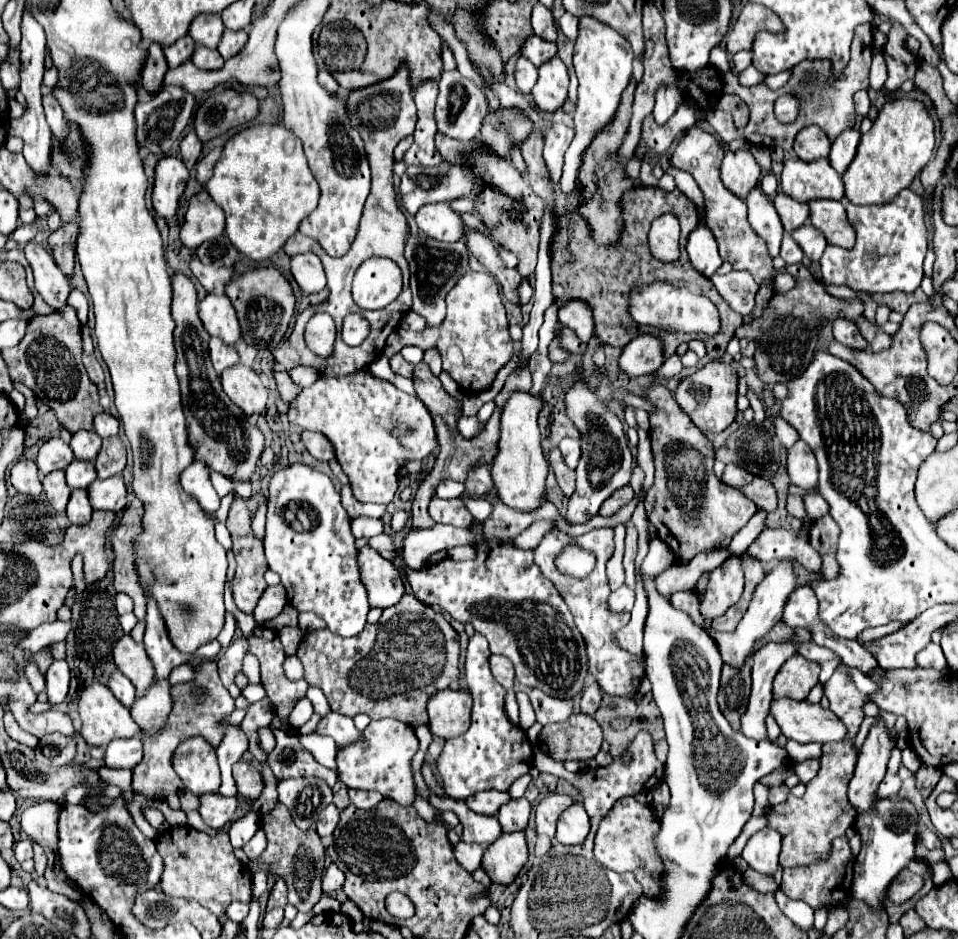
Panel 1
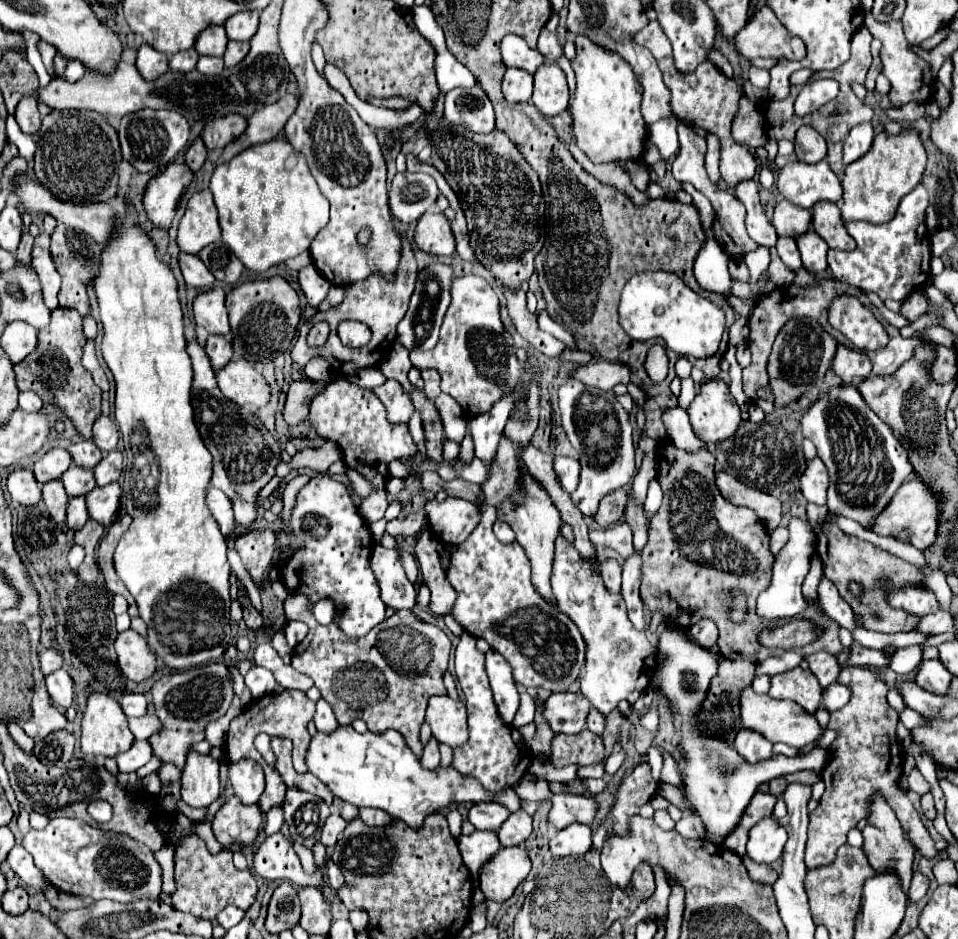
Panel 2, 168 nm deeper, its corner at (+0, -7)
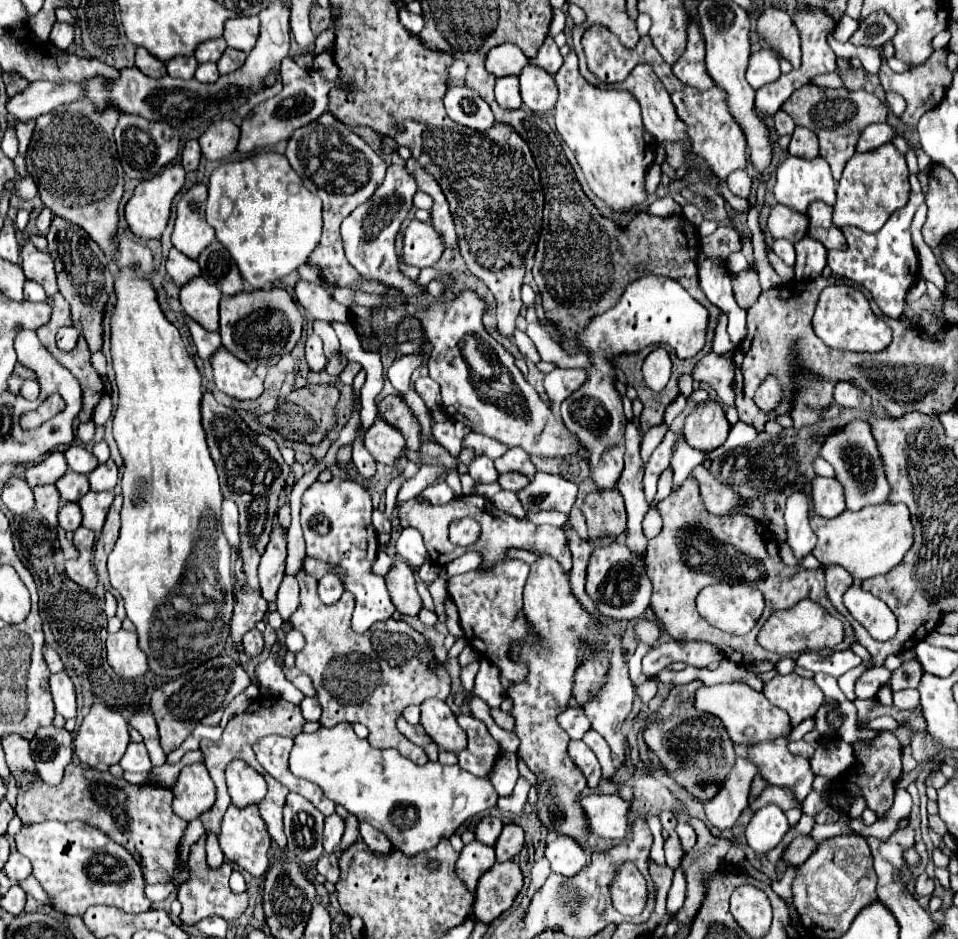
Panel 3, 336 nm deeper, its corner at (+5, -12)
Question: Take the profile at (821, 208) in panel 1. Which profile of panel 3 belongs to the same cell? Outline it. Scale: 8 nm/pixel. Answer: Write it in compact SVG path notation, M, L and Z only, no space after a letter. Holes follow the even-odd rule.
M821 201L811 203L807 211L807 217L809 217L807 235L811 239L821 241L827 249L845 249L845 235L841 233L839 227L833 225L831 215L833 215L833 209L827 203L821 203Z

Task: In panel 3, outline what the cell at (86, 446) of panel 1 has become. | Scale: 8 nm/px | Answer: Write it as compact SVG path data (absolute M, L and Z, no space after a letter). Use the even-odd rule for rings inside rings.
M69 445L65 449L65 459L71 471L77 471L83 475L91 473L99 465L97 457L91 451L87 451L83 445Z

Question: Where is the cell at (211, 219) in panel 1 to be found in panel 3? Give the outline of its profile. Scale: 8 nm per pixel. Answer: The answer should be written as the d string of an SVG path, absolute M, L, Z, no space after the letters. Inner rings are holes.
M193 185L177 203L177 219L171 235L173 245L189 259L197 259L199 253L215 239L213 227L205 221L207 185Z

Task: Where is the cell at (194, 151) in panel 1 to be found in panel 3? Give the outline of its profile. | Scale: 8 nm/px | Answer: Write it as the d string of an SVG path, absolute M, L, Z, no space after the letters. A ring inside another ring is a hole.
M189 139L183 147L183 153L181 153L181 163L185 167L185 171L195 171L199 167L199 161L201 161L201 151L199 151L199 143L197 139Z

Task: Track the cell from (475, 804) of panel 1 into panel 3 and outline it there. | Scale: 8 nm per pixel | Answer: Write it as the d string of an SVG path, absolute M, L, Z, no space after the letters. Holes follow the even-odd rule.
M485 817L475 827L477 841L481 841L485 845L495 845L501 829L503 829L503 821L501 819L497 819L497 817Z

